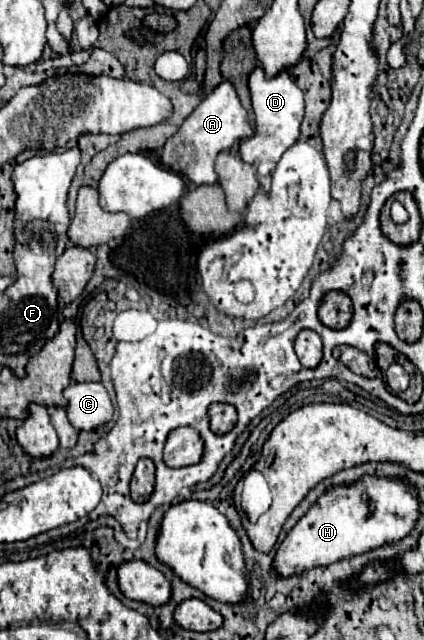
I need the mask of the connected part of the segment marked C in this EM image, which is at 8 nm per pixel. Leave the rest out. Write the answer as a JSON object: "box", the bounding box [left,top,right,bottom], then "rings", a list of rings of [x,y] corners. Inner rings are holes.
{"box":[64,382,114,430],"rings":[[[72,382],[64,396],[68,398],[68,420],[76,430],[94,430],[112,420],[114,406],[102,382]]]}

